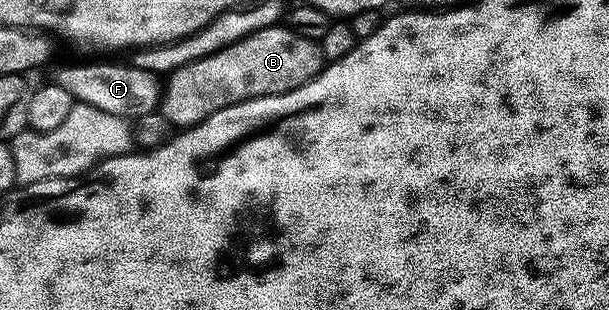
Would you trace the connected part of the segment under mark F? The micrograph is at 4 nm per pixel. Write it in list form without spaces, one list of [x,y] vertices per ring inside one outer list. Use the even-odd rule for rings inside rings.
[[[89,63],[63,68],[55,77],[55,83],[78,104],[90,105],[95,111],[105,114],[136,119],[156,110],[161,97],[161,87],[156,74],[135,68],[131,63]]]

